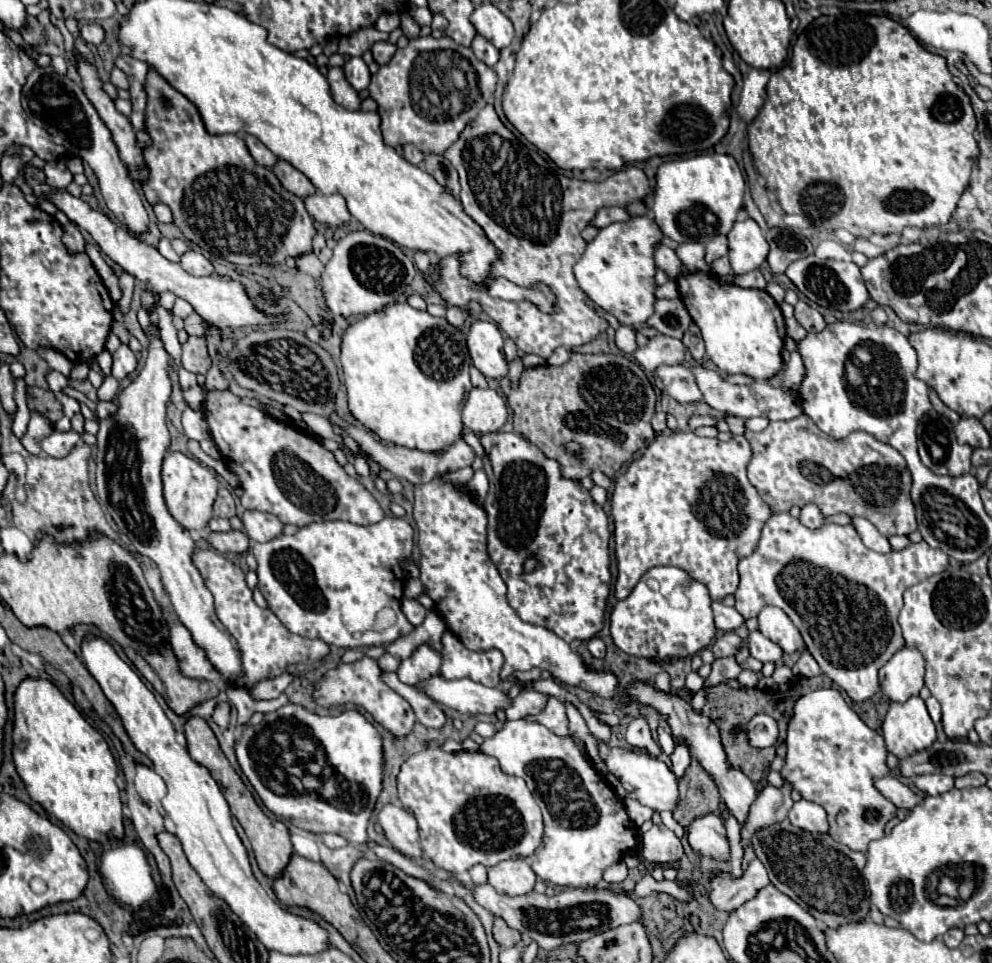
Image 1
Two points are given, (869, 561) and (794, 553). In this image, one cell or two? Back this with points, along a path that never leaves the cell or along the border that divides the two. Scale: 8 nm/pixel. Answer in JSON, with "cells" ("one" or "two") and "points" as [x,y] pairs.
{"cells":"one","points":[[832,562]]}

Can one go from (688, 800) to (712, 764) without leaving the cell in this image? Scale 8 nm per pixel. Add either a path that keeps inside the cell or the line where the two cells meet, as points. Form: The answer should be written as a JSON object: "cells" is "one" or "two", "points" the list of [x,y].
{"cells":"two","points":[[692,761],[697,761],[698,765],[701,765],[702,769],[713,779],[721,801]]}

